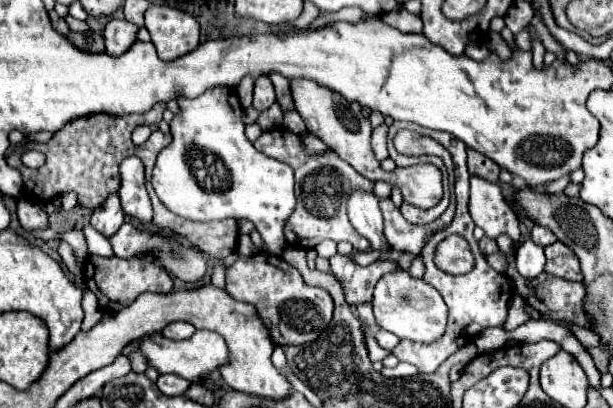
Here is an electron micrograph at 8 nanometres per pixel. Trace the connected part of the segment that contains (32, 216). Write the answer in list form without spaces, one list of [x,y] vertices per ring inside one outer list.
[[[18,199],[18,221],[26,233],[48,229],[48,213],[34,201]]]

